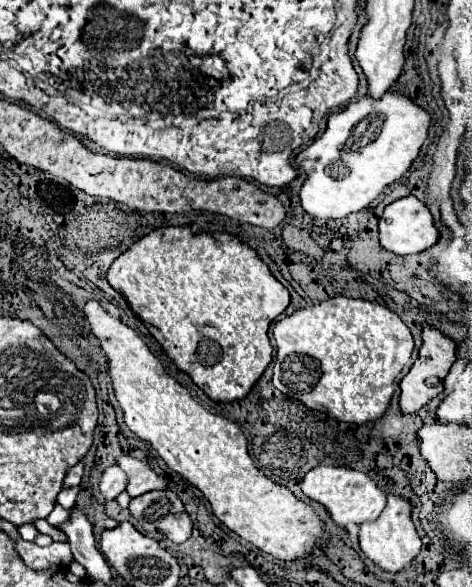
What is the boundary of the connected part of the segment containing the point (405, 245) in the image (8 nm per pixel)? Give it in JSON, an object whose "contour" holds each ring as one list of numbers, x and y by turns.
{"contour":[[406,196,390,206,386,206,384,216,380,218,380,244,388,252,394,252,398,256,408,256,408,254,418,254,428,248,432,248,440,238,440,232,434,224,434,218,430,210,416,198,416,196]]}

